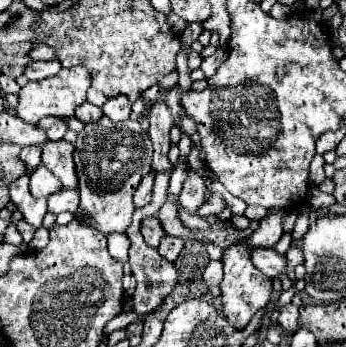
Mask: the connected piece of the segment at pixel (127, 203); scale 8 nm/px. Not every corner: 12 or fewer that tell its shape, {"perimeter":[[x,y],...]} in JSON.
{"perimeter":[[103,116],[77,134],[79,208],[125,232],[151,170],[137,120]]}

